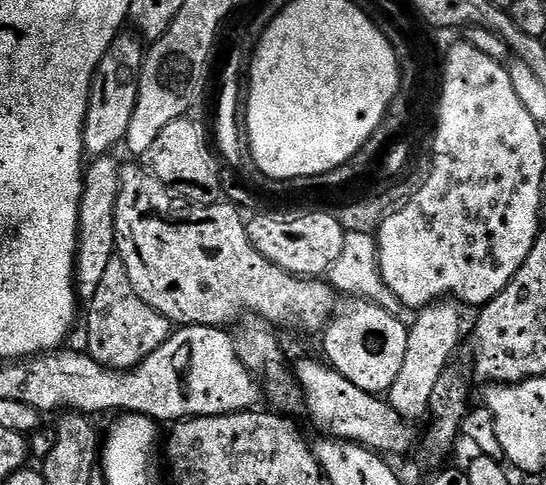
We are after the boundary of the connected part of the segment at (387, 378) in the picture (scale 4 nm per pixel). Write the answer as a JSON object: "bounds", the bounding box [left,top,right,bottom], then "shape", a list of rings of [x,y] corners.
{"bounds":[323,298,409,394],"shape":[[[352,298],[347,302],[349,304],[333,320],[331,317],[323,329],[325,356],[323,359],[335,368],[338,374],[342,374],[346,382],[354,382],[358,390],[366,390],[373,394],[387,394],[394,386],[394,378],[402,374],[402,362],[406,362],[409,325],[403,324],[399,315],[392,315],[382,306],[367,299]]]}

